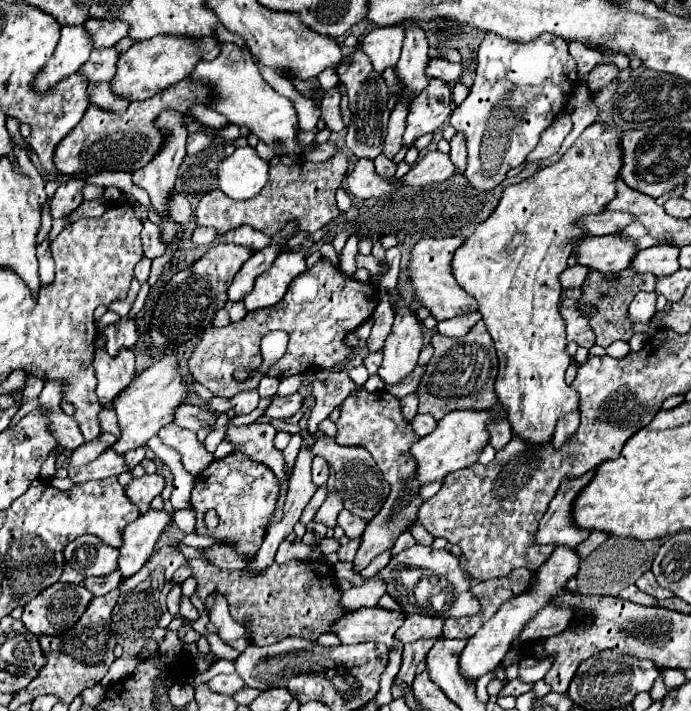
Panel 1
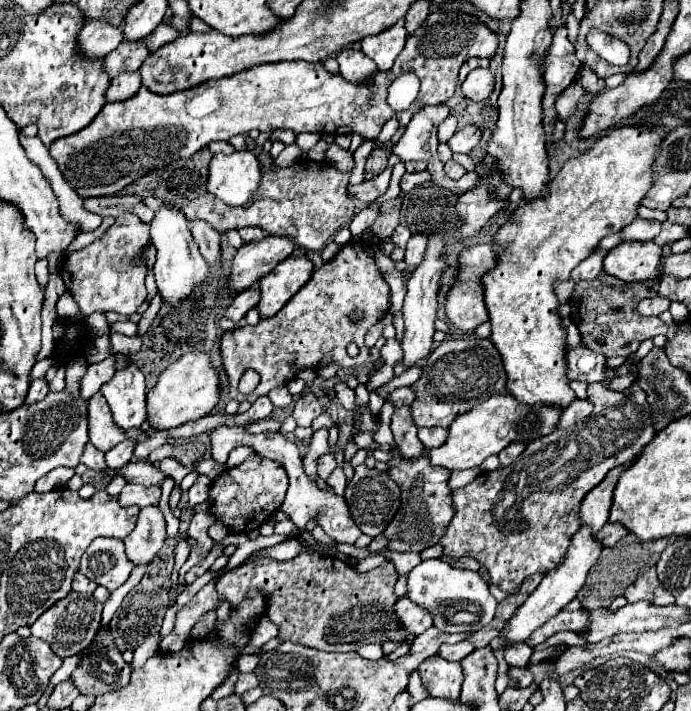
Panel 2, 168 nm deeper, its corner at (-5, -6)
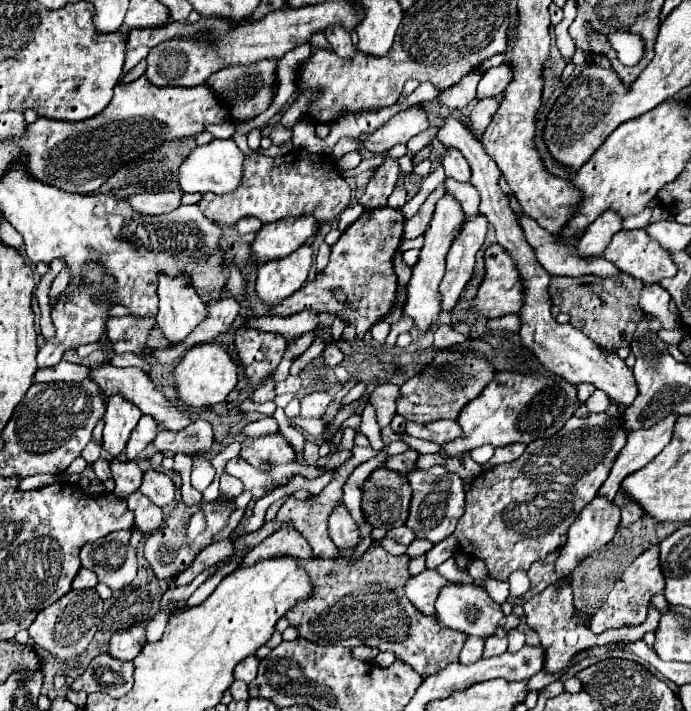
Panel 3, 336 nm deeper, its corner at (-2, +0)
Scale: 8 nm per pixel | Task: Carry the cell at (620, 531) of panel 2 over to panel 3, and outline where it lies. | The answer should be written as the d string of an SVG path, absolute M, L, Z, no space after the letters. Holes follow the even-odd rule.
M618 493L618 495L614 497L614 505L620 507L620 513L622 513L622 521L620 521L620 525L624 525L624 527L632 525L634 521L638 521L638 519L644 515L642 509L640 509L632 499L624 497L622 493Z

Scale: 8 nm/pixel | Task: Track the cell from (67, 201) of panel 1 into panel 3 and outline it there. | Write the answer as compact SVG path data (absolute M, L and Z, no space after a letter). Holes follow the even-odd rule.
M160 191L160 193L130 195L126 197L126 201L132 205L134 211L142 215L164 215L180 205L180 197L182 191Z

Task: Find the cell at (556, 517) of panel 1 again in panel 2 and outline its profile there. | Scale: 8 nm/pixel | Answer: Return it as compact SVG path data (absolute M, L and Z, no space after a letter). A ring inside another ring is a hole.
M635 459L629 461L629 463L625 463L625 465L621 465L621 467L611 469L611 471L607 473L605 481L601 481L601 485L597 485L597 489L593 489L593 491L589 491L589 493L585 495L585 499L583 499L583 503L581 503L581 511L579 511L581 525L589 525L589 527L593 529L593 533L601 531L601 527L603 527L603 525L607 523L607 519L609 519L609 505L611 505L611 501L613 501L613 489L615 489L615 485L617 485L617 479L619 479L619 475L621 475L625 469L629 469L633 463L635 463Z

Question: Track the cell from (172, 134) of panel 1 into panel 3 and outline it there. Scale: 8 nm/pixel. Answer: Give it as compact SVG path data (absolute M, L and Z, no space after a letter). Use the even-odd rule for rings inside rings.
M158 273L158 315L156 323L170 343L182 341L198 323L208 317L208 303L190 283L190 275Z

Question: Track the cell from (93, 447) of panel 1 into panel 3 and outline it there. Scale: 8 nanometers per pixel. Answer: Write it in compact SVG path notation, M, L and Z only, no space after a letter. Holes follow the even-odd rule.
M142 415L138 425L134 427L124 451L122 451L122 457L126 459L136 459L138 453L148 445L152 443L156 437L156 421L150 417L150 415Z

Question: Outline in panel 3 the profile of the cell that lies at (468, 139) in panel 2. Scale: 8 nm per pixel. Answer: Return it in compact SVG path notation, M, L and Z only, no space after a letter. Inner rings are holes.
M482 99L482 101L478 101L478 105L472 109L472 113L468 117L468 123L466 123L470 133L472 135L482 133L490 125L496 109L498 109L498 101L496 99Z

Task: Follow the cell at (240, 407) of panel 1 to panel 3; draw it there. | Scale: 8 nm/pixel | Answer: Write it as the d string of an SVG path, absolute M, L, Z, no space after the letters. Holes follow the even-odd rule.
M266 381L266 385L260 385L252 397L250 397L254 403L266 403L266 401L272 401L274 399L274 383L272 381Z

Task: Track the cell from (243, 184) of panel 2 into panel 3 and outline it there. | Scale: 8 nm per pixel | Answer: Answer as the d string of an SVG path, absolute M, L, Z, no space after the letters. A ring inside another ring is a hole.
M212 139L208 145L196 147L190 153L190 159L182 163L180 167L180 187L186 193L216 193L216 195L228 195L234 193L242 185L244 177L244 153L236 147L234 139Z

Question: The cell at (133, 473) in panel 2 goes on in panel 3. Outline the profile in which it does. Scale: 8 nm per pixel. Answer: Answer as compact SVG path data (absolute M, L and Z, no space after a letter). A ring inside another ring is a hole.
M148 469L144 471L144 495L158 507L166 507L174 501L174 481L170 479L168 473L158 471L158 469Z

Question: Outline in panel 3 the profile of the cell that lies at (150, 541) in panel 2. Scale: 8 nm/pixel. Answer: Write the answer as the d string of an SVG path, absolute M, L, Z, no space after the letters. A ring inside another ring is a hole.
M136 491L134 495L130 495L128 499L128 507L134 511L134 529L138 529L144 537L152 535L154 531L158 531L158 527L162 527L164 523L164 513L160 507L156 507L150 499L146 499L140 491Z

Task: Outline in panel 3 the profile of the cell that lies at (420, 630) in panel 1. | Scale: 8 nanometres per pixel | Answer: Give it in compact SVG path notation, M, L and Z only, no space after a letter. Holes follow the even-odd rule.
M468 637L464 641L462 651L460 651L460 663L468 665L468 663L478 661L480 655L482 655L482 647L484 647L484 639L480 639L480 637Z

